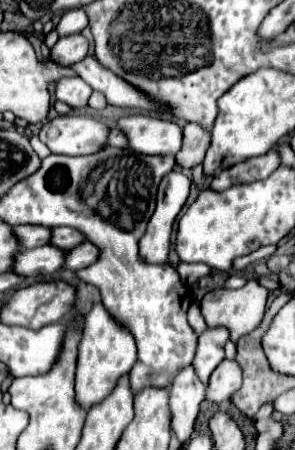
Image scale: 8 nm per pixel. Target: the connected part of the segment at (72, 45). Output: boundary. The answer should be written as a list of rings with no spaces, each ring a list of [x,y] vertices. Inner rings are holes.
[[[78,32],[78,34],[68,34],[56,42],[56,46],[50,50],[52,60],[58,62],[60,66],[70,66],[74,62],[80,62],[88,54],[88,38]]]

